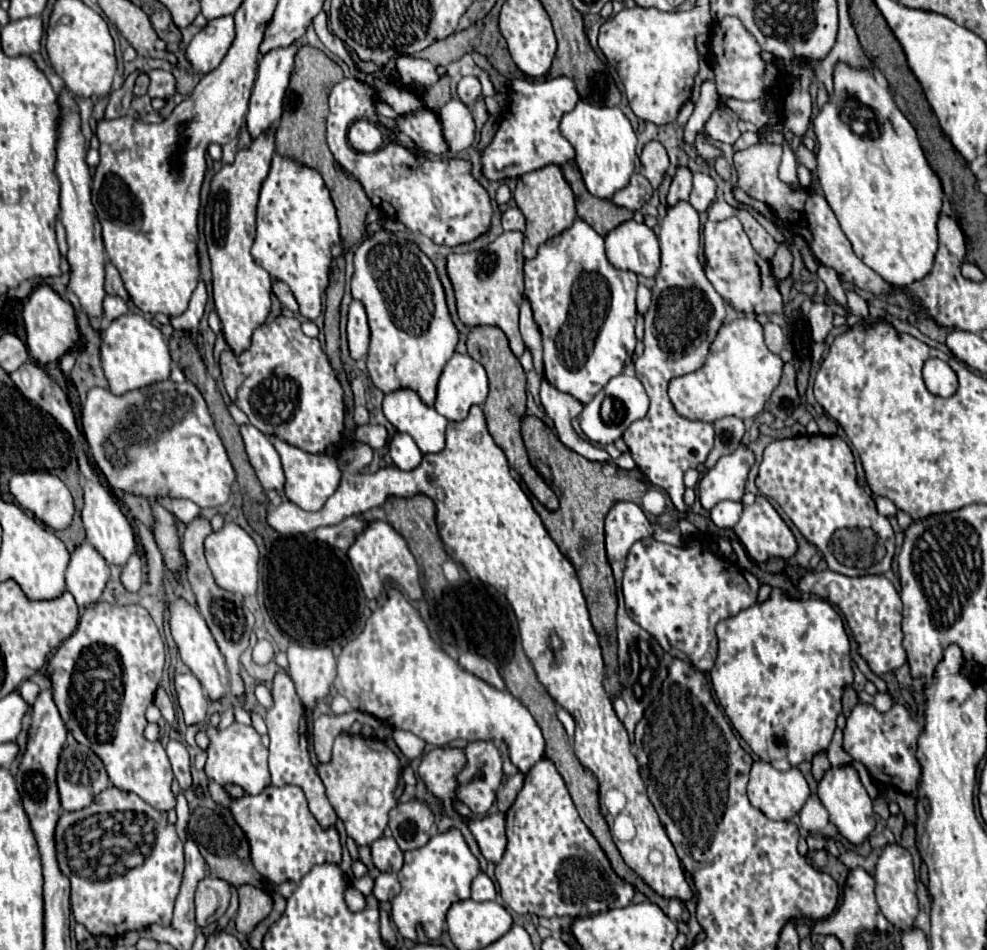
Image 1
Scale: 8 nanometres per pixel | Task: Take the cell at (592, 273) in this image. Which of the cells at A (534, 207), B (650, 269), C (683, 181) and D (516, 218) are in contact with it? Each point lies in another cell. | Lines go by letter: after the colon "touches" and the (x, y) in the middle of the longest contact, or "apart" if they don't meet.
A: touches (559, 233)
B: touches (614, 265)
C: apart
D: apart

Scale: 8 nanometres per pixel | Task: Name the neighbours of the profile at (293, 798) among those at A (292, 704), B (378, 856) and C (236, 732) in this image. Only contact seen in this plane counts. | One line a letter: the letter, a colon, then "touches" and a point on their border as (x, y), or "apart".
A: touches (307, 803)
B: apart
C: touches (263, 788)

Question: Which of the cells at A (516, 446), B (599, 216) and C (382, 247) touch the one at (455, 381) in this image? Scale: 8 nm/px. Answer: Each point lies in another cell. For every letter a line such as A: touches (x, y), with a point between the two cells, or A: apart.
A: touches (476, 359)
B: apart
C: touches (439, 378)

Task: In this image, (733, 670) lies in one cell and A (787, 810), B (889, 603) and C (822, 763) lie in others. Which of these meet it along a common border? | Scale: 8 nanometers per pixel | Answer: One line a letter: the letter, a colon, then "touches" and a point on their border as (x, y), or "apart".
A: touches (776, 767)
B: touches (830, 604)
C: touches (817, 752)

